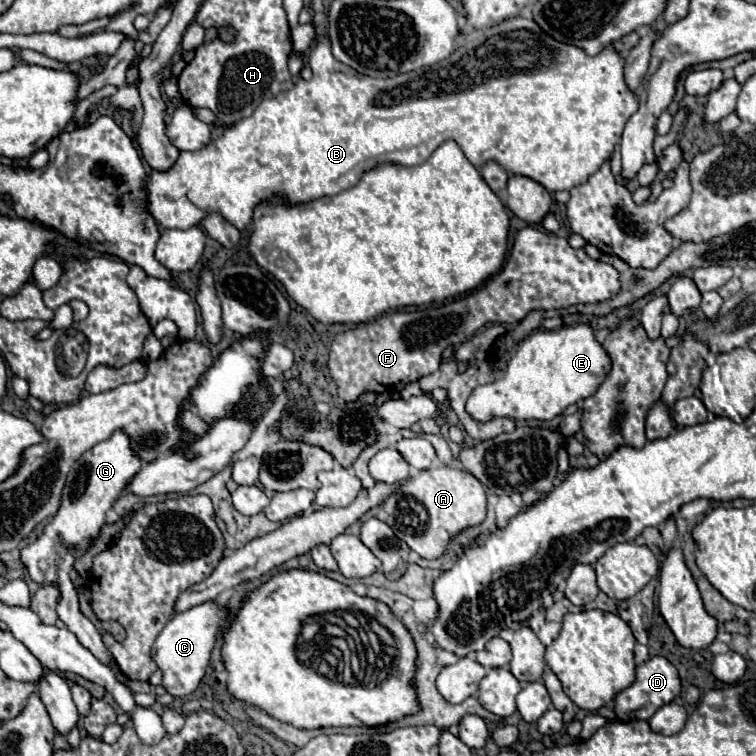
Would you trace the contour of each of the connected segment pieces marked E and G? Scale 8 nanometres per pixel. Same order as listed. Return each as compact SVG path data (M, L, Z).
M578 323L578 325L562 325L554 331L536 331L530 333L526 339L520 341L516 355L508 361L508 367L504 375L488 385L480 385L468 399L466 411L476 419L476 421L488 421L492 417L510 417L510 419L540 419L548 421L564 409L580 399L592 397L602 383L602 379L608 375L612 367L610 355L606 349L596 341L594 329L588 323Z
M116 431L110 439L98 443L96 447L92 447L90 451L86 451L70 469L66 485L62 489L62 501L60 507L56 511L56 515L52 517L52 521L44 527L42 535L34 541L28 543L24 549L20 549L20 559L30 575L32 581L36 581L40 585L40 571L44 571L42 567L46 567L46 571L56 569L58 577L56 577L56 587L60 589L60 599L58 599L58 617L66 623L66 627L78 637L78 641L92 653L96 655L96 659L100 659L104 665L110 663L110 651L104 647L102 643L102 635L96 629L96 625L82 615L80 605L78 605L78 591L72 585L70 579L70 571L74 567L74 561L78 557L82 557L88 547L92 545L92 541L100 535L100 529L106 525L106 511L116 503L118 495L122 491L128 489L128 483L132 481L132 477L136 475L136 471L140 471L142 461L136 459L136 455L132 455L128 437L124 435L124 431Z

